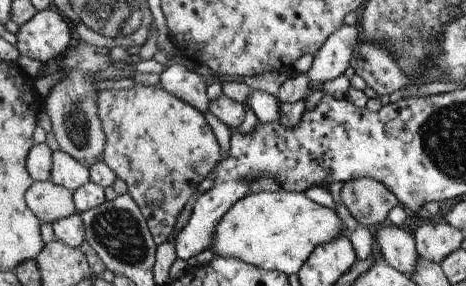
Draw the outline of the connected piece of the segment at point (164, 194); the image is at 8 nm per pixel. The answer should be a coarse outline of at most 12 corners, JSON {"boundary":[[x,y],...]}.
{"boundary":[[160,86],[96,96],[101,159],[154,244],[221,158]]}

